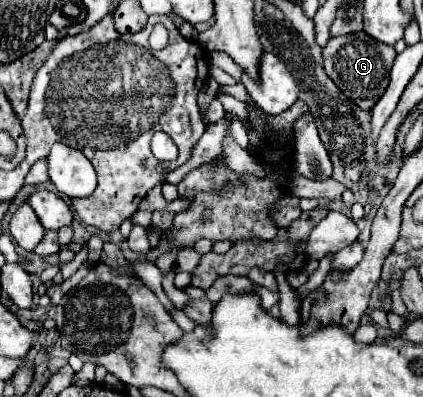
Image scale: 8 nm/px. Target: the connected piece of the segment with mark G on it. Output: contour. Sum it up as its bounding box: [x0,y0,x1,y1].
[323,33,395,109]

